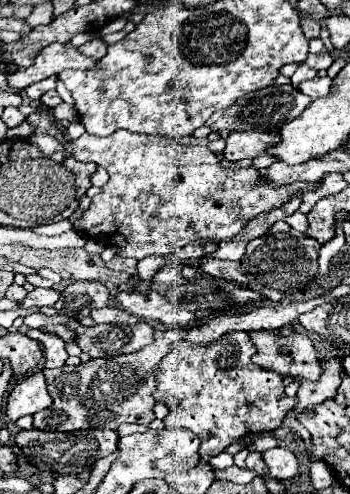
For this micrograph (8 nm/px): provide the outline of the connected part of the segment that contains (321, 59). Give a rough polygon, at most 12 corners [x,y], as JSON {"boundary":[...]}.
{"boundary":[[326,50],[308,54],[306,64],[314,70],[328,70],[332,56]]}

